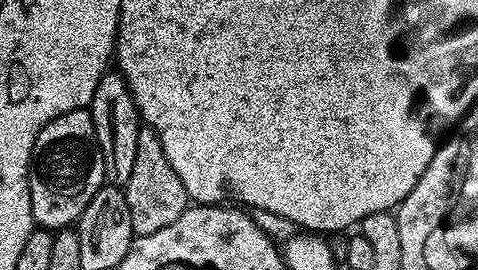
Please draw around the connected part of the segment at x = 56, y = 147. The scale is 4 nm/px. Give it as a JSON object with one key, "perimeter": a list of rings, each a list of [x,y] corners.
{"perimeter":[[[88,109],[67,111],[39,131],[29,167],[29,194],[33,219],[40,228],[56,231],[72,226],[106,181],[103,151]]]}

